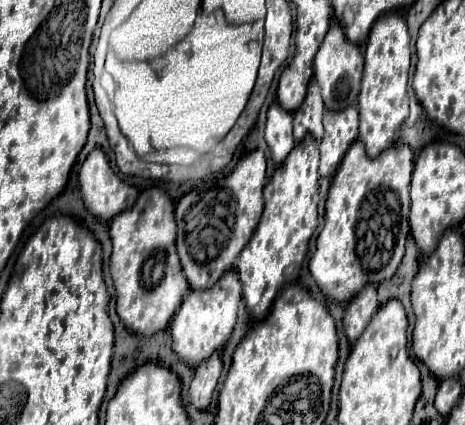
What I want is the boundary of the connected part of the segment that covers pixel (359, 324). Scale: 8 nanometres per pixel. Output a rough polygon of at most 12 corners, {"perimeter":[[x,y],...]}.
{"perimeter":[[366,285],[346,305],[344,331],[354,343],[380,303]]}

